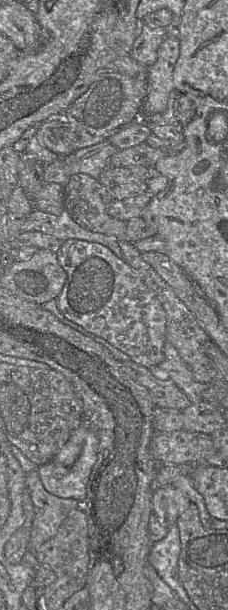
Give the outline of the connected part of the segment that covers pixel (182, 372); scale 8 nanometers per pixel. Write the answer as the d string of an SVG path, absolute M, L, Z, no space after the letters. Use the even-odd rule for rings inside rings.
M165 342L163 353L164 360L160 364L148 368L150 372L157 379L171 380L175 383L191 403L203 401L201 394L207 388L208 383L200 383L193 379L191 370L170 343Z

